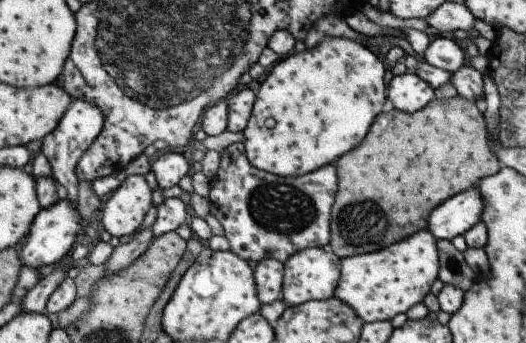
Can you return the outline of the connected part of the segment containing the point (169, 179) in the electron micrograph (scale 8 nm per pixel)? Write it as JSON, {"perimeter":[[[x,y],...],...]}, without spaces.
{"perimeter":[[[186,151],[179,154],[174,152],[158,152],[150,160],[150,172],[154,174],[157,188],[165,189],[178,184],[182,176],[185,176],[190,163],[184,159]]]}

